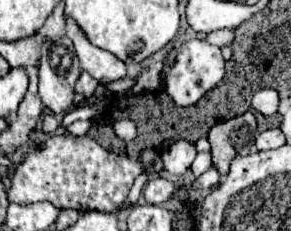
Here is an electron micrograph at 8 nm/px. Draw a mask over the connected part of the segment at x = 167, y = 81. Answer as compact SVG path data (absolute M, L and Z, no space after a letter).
M189 39L181 47L177 47L175 55L171 57L171 67L163 77L163 87L167 95L181 107L195 105L209 89L213 89L225 75L225 61L221 57L219 47L203 41L203 39Z

